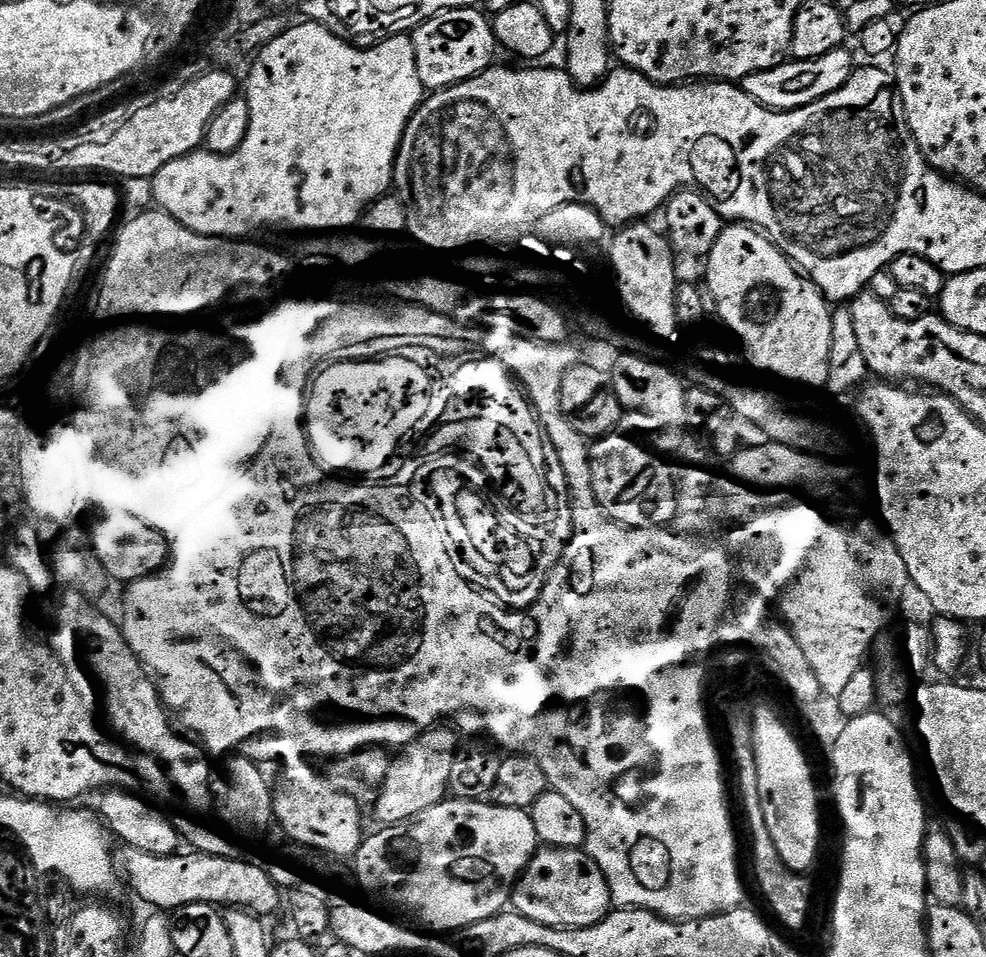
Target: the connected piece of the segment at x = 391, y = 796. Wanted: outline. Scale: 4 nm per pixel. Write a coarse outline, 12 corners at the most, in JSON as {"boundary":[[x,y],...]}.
{"boundary":[[448,726],[399,749],[374,796],[381,825],[442,802],[458,751]]}

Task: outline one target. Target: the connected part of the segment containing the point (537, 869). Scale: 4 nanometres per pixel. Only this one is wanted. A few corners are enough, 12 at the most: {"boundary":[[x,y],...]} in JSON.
{"boundary":[[541,847],[511,895],[542,926],[607,918],[610,886],[587,851]]}

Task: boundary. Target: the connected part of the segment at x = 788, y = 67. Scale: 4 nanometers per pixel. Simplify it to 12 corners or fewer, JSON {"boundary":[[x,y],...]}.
{"boundary":[[847,47],[789,59],[742,81],[766,108],[791,110],[843,88]]}

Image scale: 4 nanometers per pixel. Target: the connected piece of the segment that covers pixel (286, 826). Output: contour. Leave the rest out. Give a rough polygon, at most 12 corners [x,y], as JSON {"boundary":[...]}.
{"boundary":[[301,758],[283,765],[272,814],[296,843],[355,857],[361,801]]}

